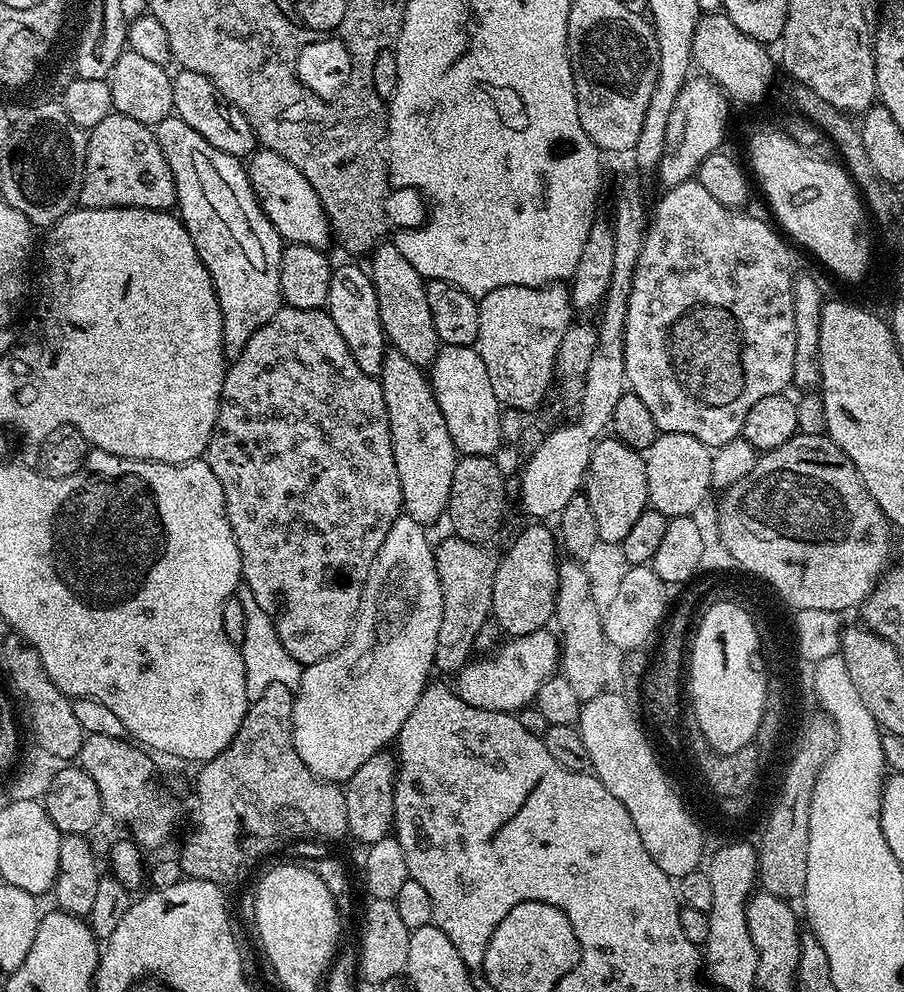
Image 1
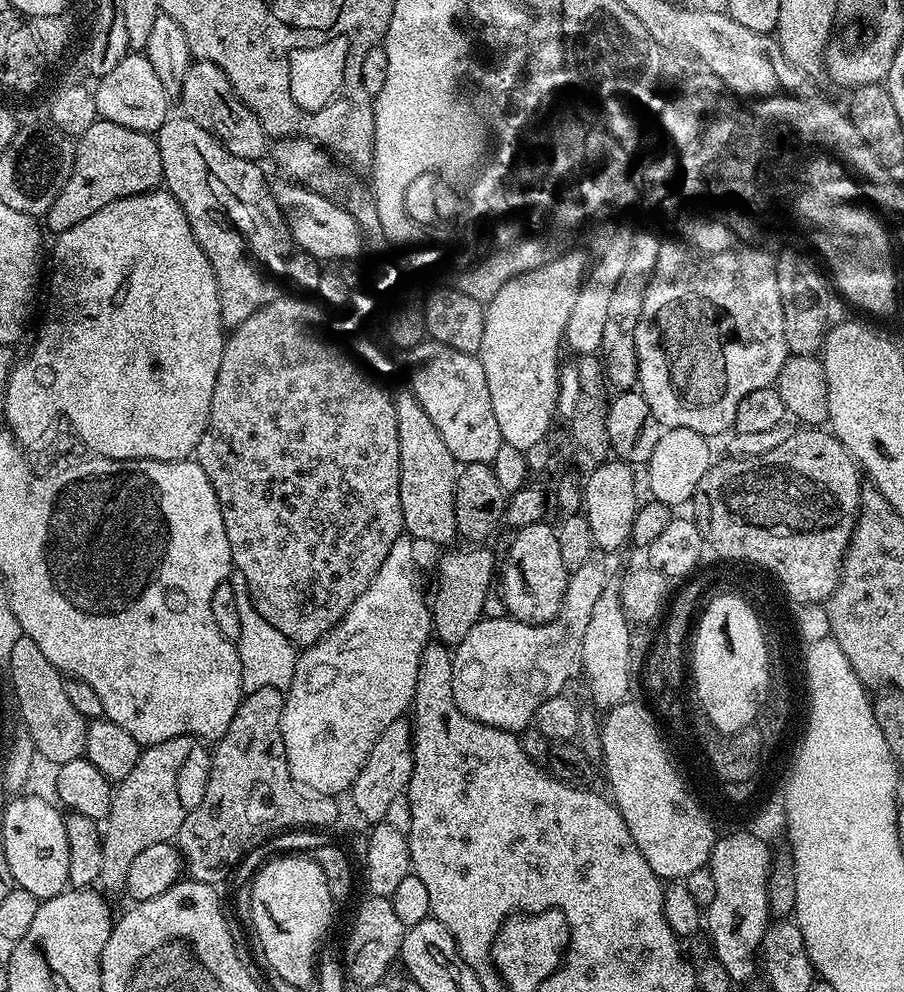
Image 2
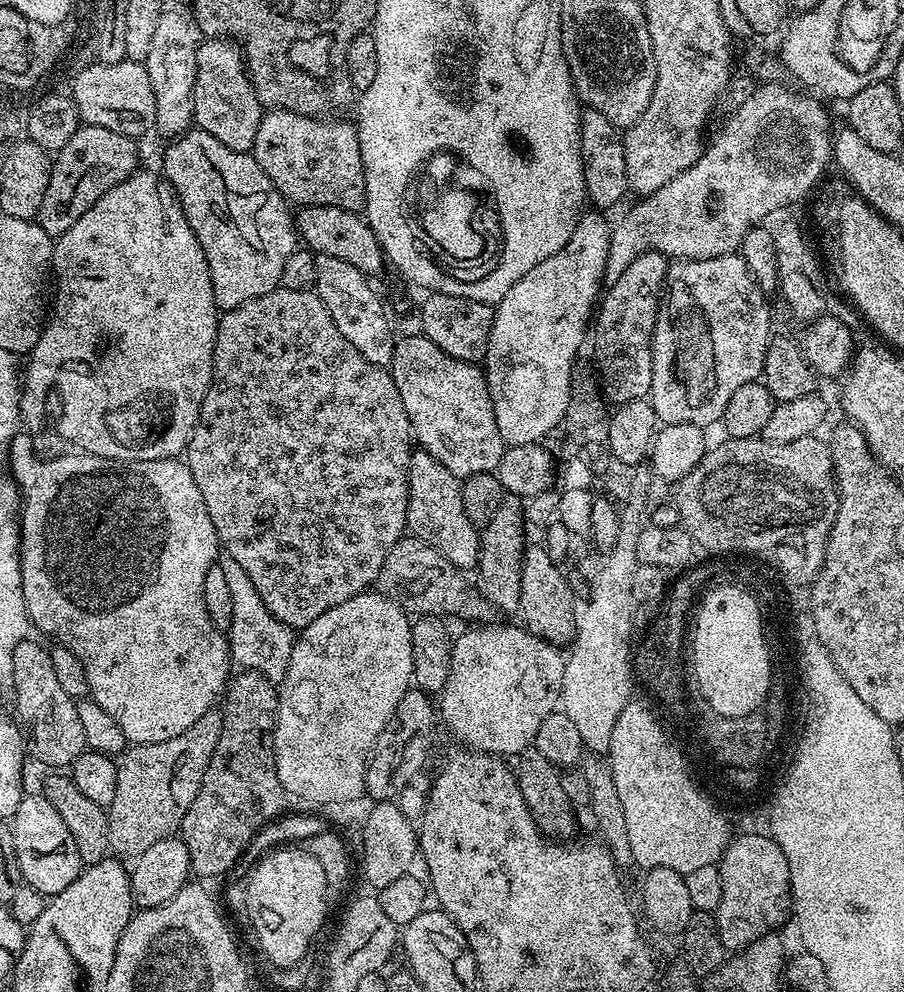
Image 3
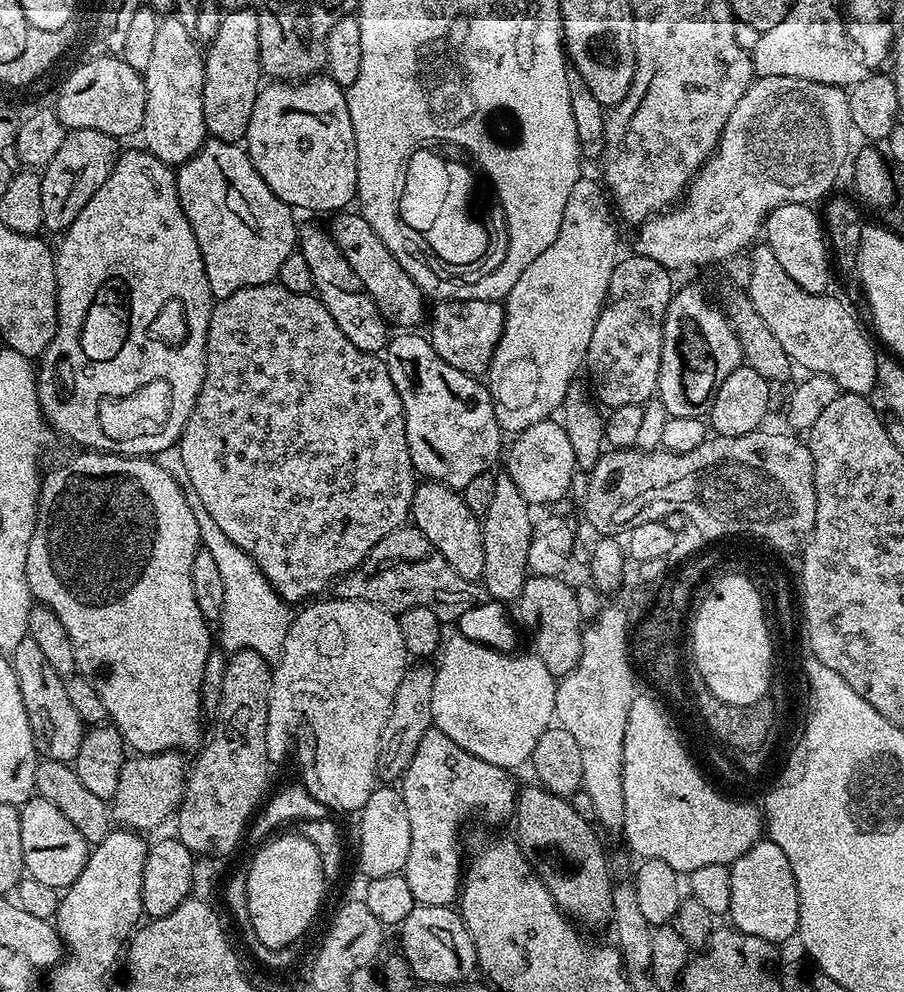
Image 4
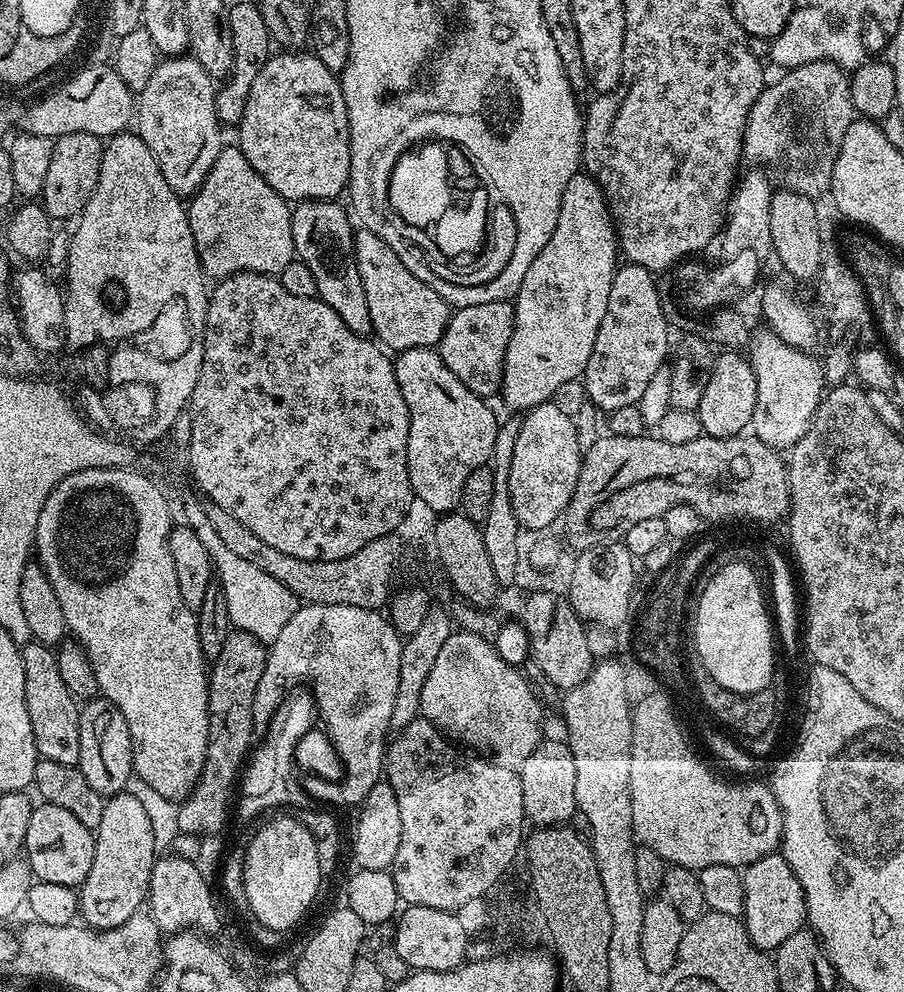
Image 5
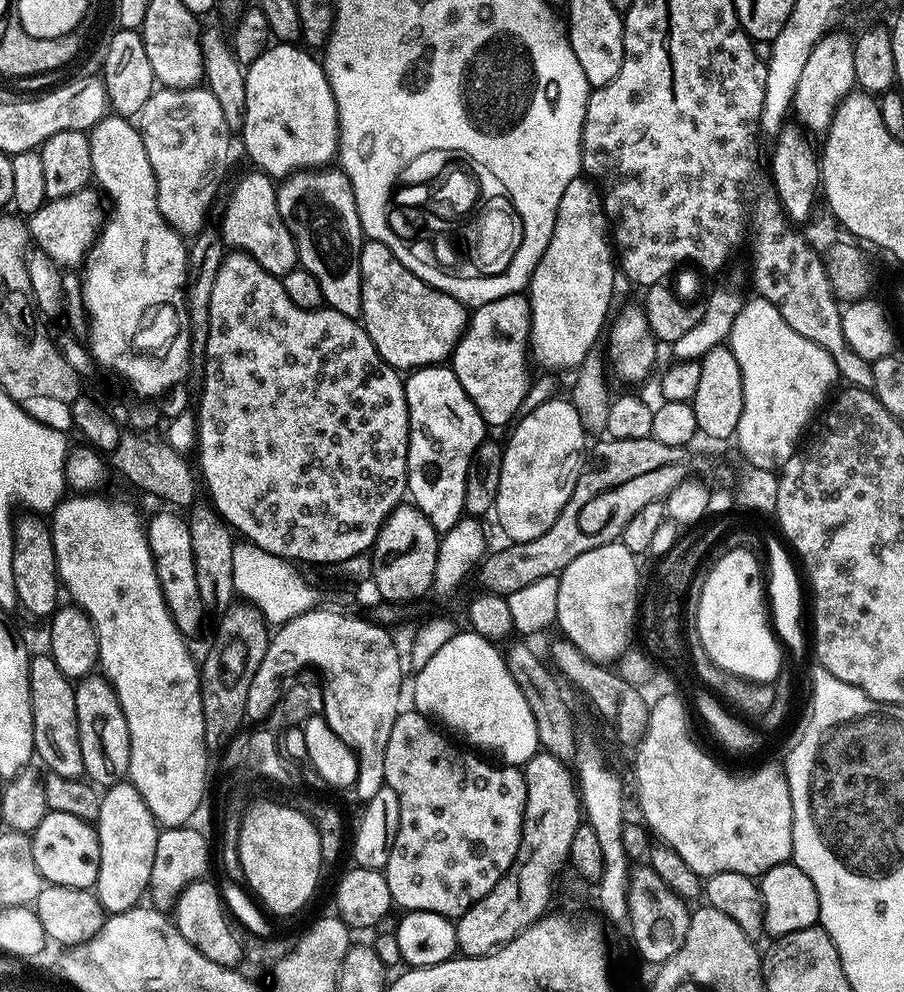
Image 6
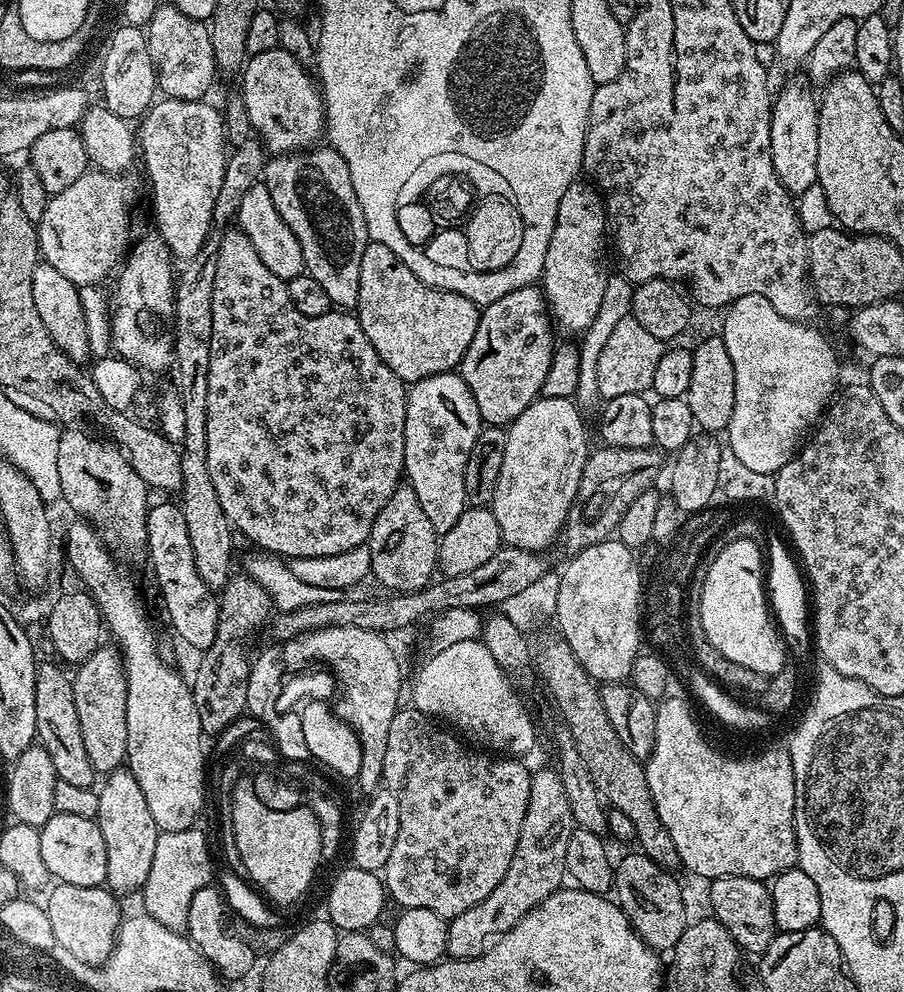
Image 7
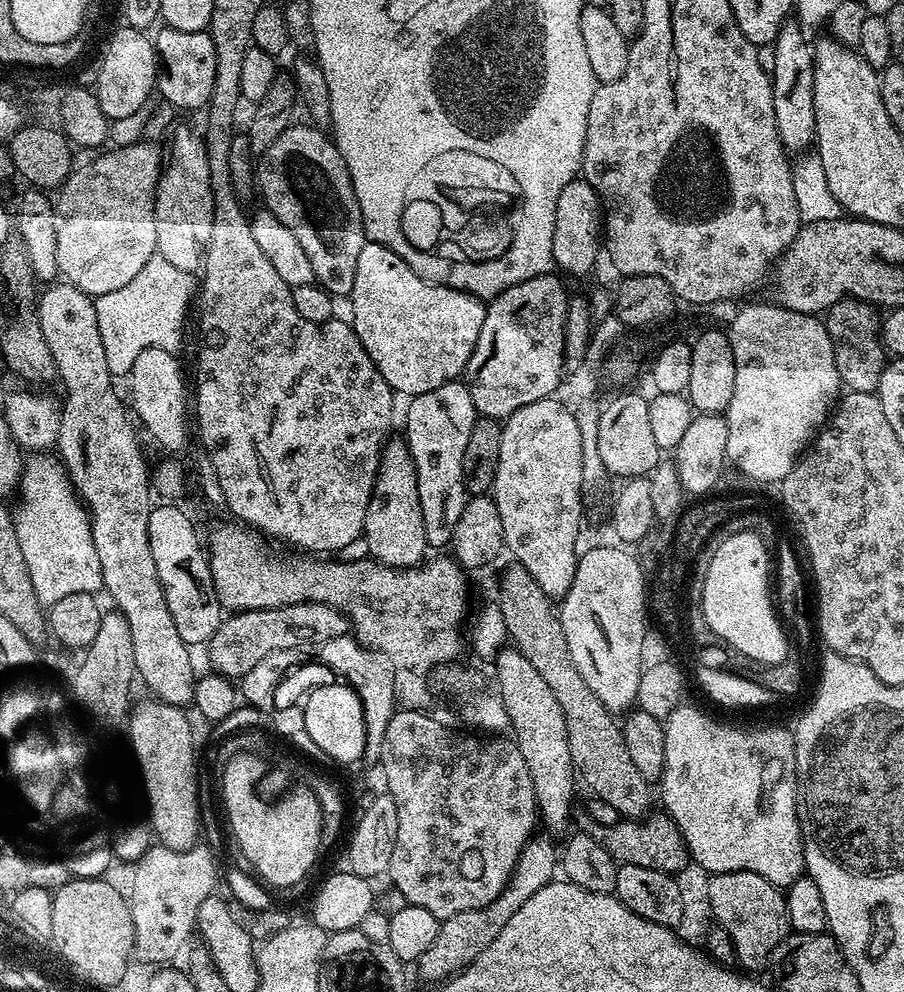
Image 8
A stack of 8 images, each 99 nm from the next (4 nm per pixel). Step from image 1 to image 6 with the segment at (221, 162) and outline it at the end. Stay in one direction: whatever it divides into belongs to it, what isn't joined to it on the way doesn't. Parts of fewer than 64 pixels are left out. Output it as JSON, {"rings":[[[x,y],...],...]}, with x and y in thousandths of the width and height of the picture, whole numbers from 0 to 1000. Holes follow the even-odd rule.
{"rings":[[[287,171],[278,172],[258,188],[248,206],[248,219],[241,225],[241,233],[253,251],[272,255],[299,276],[315,278],[322,270],[329,269],[327,245],[316,224],[312,224],[312,216],[308,216],[306,186],[302,178]]]}

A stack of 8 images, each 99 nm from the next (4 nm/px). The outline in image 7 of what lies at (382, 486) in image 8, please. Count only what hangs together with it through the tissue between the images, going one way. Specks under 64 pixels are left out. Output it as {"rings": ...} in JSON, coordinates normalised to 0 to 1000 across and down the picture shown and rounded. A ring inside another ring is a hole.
{"rings":[[[454,490],[438,492],[427,510],[418,514],[406,550],[412,564],[412,581],[430,598],[461,597],[479,588],[478,576],[481,578],[485,573],[485,537],[476,530],[476,522],[471,522]]]}

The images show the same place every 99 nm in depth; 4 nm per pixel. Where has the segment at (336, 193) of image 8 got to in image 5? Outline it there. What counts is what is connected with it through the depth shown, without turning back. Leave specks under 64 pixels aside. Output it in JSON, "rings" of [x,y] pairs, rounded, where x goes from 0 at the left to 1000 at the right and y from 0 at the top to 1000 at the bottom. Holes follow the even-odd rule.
{"rings":[[[333,202],[323,210],[323,235],[325,236],[325,248],[327,249],[327,258],[338,268],[343,268],[343,276],[347,276],[347,284],[350,285],[350,298],[361,304],[361,308],[365,308],[365,313],[369,313],[369,317],[374,317],[374,321],[378,321],[378,325],[383,325],[383,329],[387,333],[392,333],[392,337],[397,339],[410,340],[413,338],[412,326],[409,325],[409,313],[405,308],[405,292],[400,292],[400,276],[396,276],[396,264],[392,260],[392,237],[390,219],[387,217],[386,211],[376,207],[372,202]]]}

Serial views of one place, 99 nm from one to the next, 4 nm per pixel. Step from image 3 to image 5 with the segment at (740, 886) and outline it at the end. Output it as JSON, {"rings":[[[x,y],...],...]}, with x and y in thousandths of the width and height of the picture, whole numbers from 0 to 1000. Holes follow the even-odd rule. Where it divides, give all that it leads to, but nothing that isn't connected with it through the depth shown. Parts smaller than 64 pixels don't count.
{"rings":[[[855,861],[838,865],[838,869],[822,876],[823,884],[823,935],[834,954],[851,962],[857,961],[869,946],[890,934],[894,926],[892,905],[878,877],[867,868],[866,862]]]}

